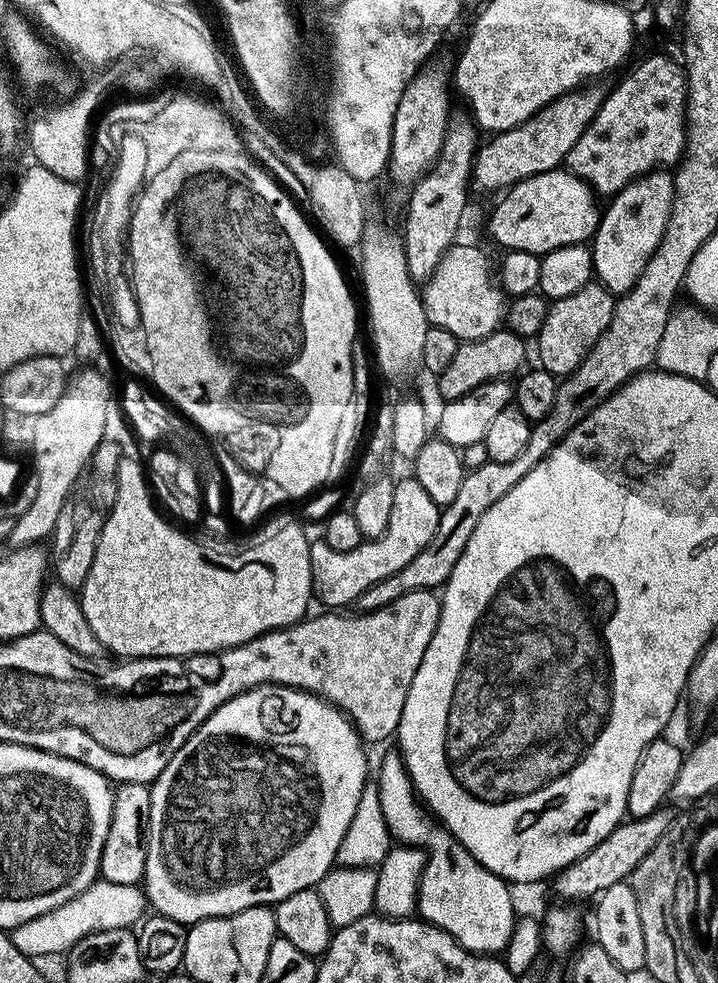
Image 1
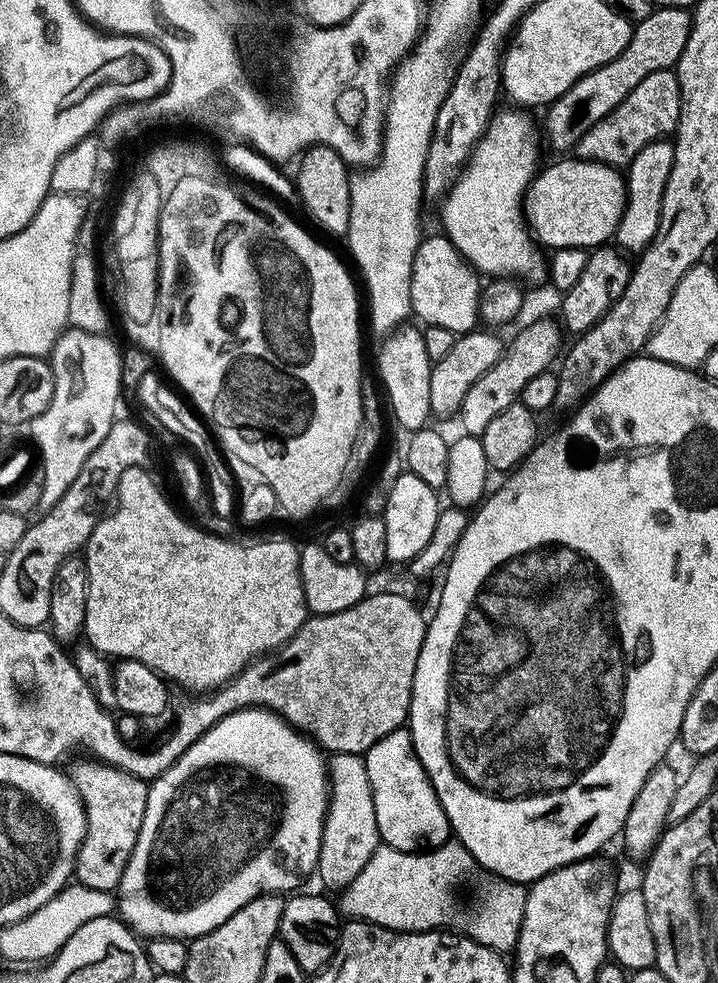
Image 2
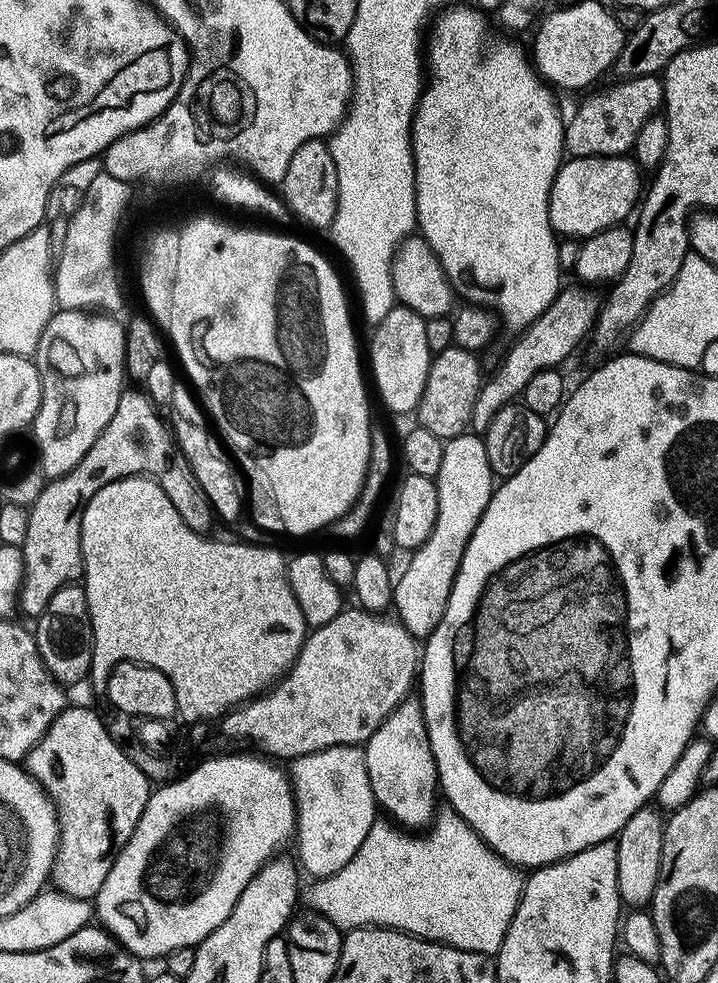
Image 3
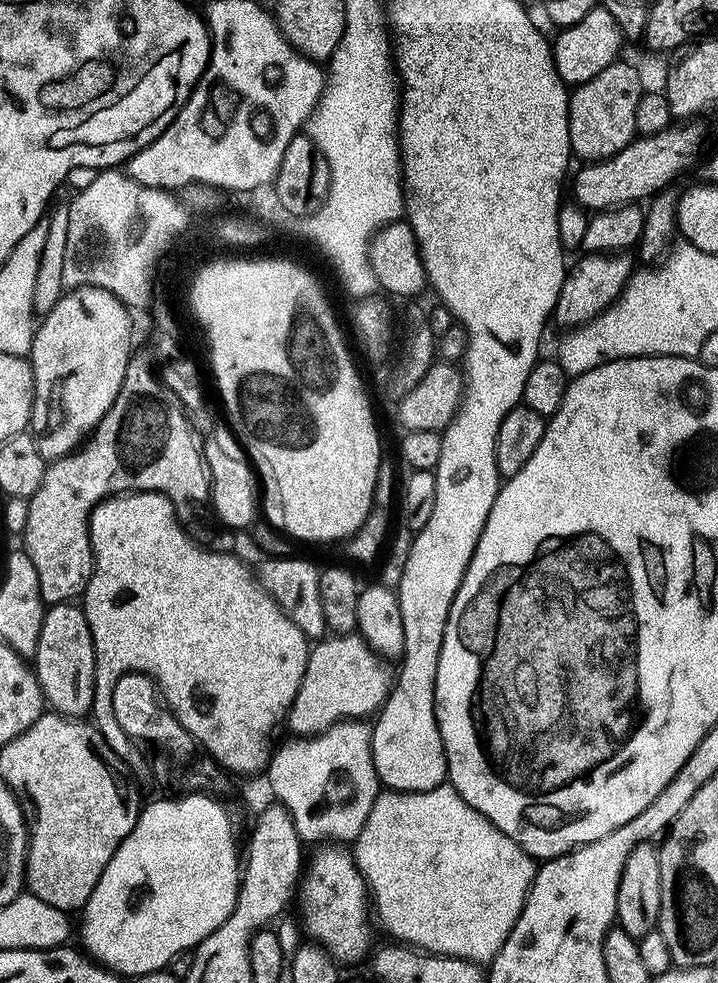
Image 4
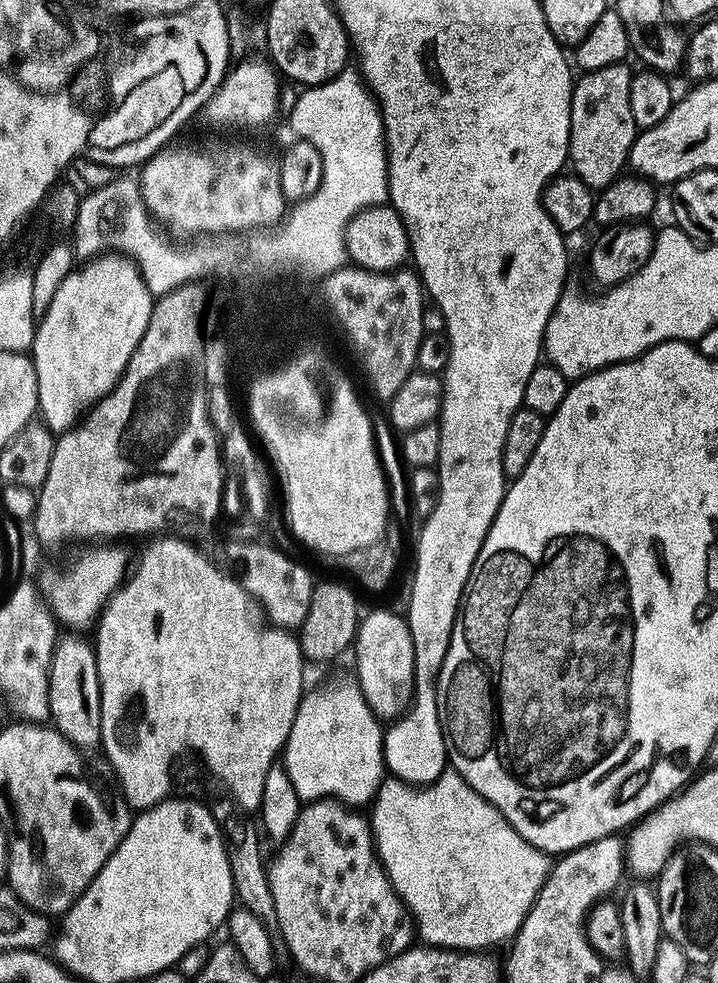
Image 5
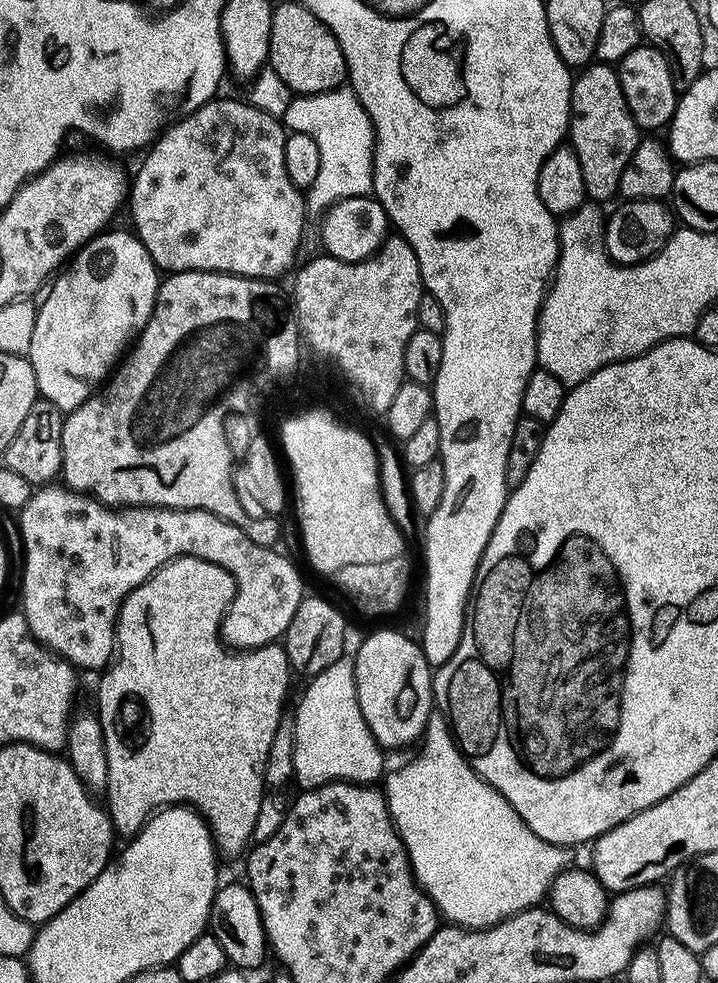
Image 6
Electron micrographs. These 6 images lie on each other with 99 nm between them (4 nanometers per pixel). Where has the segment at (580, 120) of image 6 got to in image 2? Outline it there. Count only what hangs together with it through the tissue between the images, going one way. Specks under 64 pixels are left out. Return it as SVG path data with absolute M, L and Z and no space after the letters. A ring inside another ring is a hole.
M654 70L647 78L642 78L602 122L590 126L586 134L576 144L575 155L581 160L593 160L599 164L626 166L646 146L655 140L671 137L678 126L680 117L680 87L675 71Z

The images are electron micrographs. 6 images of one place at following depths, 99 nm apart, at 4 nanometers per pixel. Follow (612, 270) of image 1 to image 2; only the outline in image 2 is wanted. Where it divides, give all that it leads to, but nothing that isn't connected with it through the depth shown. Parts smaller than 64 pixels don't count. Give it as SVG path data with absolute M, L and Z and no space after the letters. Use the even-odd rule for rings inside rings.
M668 138L642 146L642 150L638 150L638 154L634 154L634 158L626 165L626 206L614 237L615 243L625 253L643 252L654 238L662 214L662 194L666 194L666 182L670 182L670 170L674 170L674 143Z

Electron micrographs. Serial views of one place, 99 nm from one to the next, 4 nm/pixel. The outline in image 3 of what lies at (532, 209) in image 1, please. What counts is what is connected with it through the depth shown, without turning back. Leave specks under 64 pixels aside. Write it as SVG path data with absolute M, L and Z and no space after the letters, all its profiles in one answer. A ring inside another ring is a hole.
M628 154L565 159L556 171L549 196L549 221L554 232L564 238L583 238L623 225L624 219L637 211L642 196L640 175L640 165Z

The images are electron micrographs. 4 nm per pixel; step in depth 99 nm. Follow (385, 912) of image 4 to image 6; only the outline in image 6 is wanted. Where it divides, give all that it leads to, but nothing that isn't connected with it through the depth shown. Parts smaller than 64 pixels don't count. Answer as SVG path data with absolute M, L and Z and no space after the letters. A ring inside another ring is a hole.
M433 711L432 715L429 716L428 725L424 727L423 744L424 749L409 764L404 764L401 768L394 769L393 772L391 769L383 777L382 791L384 800L388 804L388 809L392 815L392 821L396 827L396 833L402 838L404 849L408 852L408 861L412 863L412 872L416 875L416 881L420 883L424 893L435 902L437 913L448 924L458 924L462 928L489 928L498 922L502 922L507 916L525 912L527 908L539 905L547 897L548 887L552 885L553 878L573 863L573 849L562 844L548 844L538 838L538 834L534 834L534 830L530 830L530 826L526 826L526 822L522 822L518 810L514 810L514 806L510 806L510 802L506 802L506 798L502 798L502 794L498 794L498 790L494 790L494 786L487 784L472 769L471 763L468 757L464 755L461 745L458 743L443 711Z

